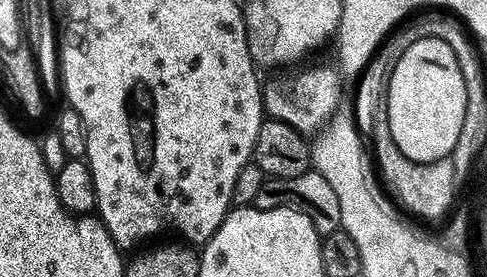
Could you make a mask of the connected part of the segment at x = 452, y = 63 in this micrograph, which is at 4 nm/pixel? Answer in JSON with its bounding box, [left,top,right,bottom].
[387,39,470,163]

